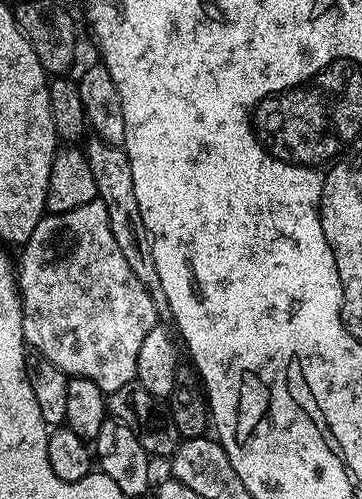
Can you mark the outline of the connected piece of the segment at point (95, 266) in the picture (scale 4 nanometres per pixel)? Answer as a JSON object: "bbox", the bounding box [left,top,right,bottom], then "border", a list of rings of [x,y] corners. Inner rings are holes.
{"bbox":[18,197,158,393],"border":[[[98,197],[86,205],[78,205],[78,209],[68,211],[64,216],[45,214],[44,218],[38,221],[34,233],[30,233],[30,237],[22,245],[21,251],[24,252],[20,255],[20,263],[18,259],[18,286],[20,288],[20,308],[24,314],[22,329],[24,330],[25,344],[33,352],[44,355],[51,363],[58,365],[58,369],[62,369],[65,375],[89,379],[103,393],[117,391],[122,389],[122,385],[133,382],[138,365],[138,349],[142,349],[142,341],[146,341],[146,333],[150,333],[150,329],[157,326],[158,316],[150,293],[142,285],[142,281],[138,281],[138,277],[134,277],[134,269],[130,269],[130,265],[126,265],[126,257],[122,257],[122,249],[118,249],[118,241],[114,241],[114,233],[108,224],[108,214],[104,202]]]}

